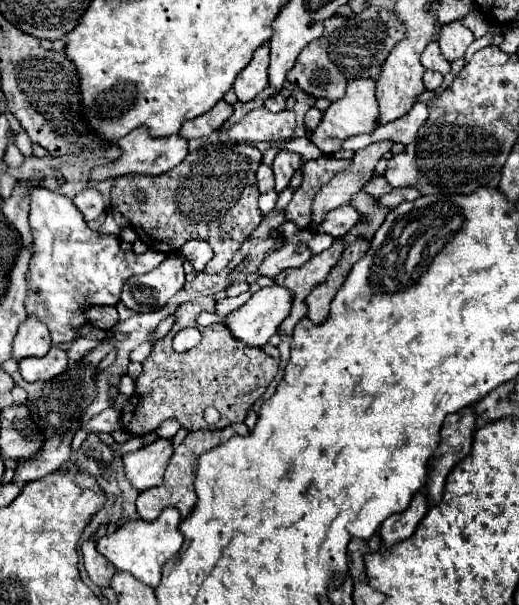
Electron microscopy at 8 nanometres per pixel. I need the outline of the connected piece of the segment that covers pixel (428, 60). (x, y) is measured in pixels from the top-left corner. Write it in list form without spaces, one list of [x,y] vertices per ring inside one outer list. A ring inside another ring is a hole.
[[[432,41],[432,43],[424,49],[424,53],[422,53],[422,65],[424,65],[426,69],[436,69],[436,71],[440,71],[442,75],[446,75],[446,73],[450,71],[450,63],[442,57],[436,41]]]

